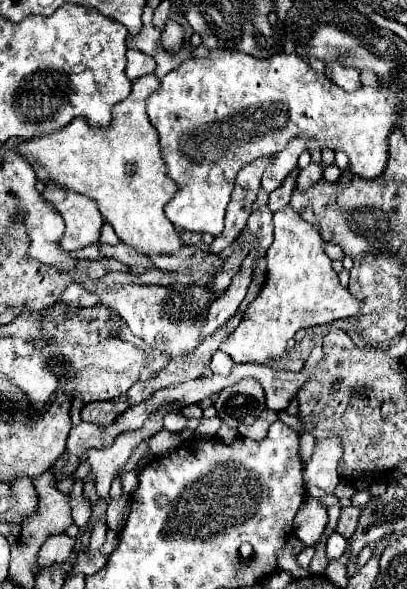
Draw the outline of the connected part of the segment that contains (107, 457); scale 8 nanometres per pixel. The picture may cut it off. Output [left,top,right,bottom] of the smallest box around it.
[85,409,165,499]

